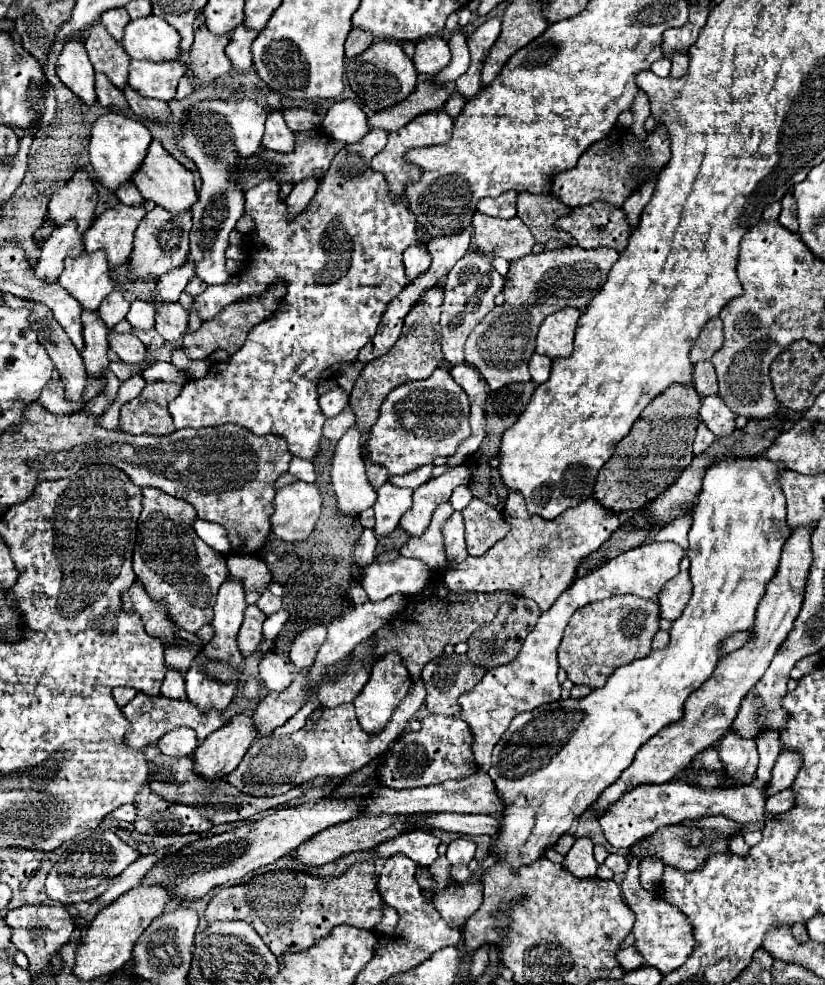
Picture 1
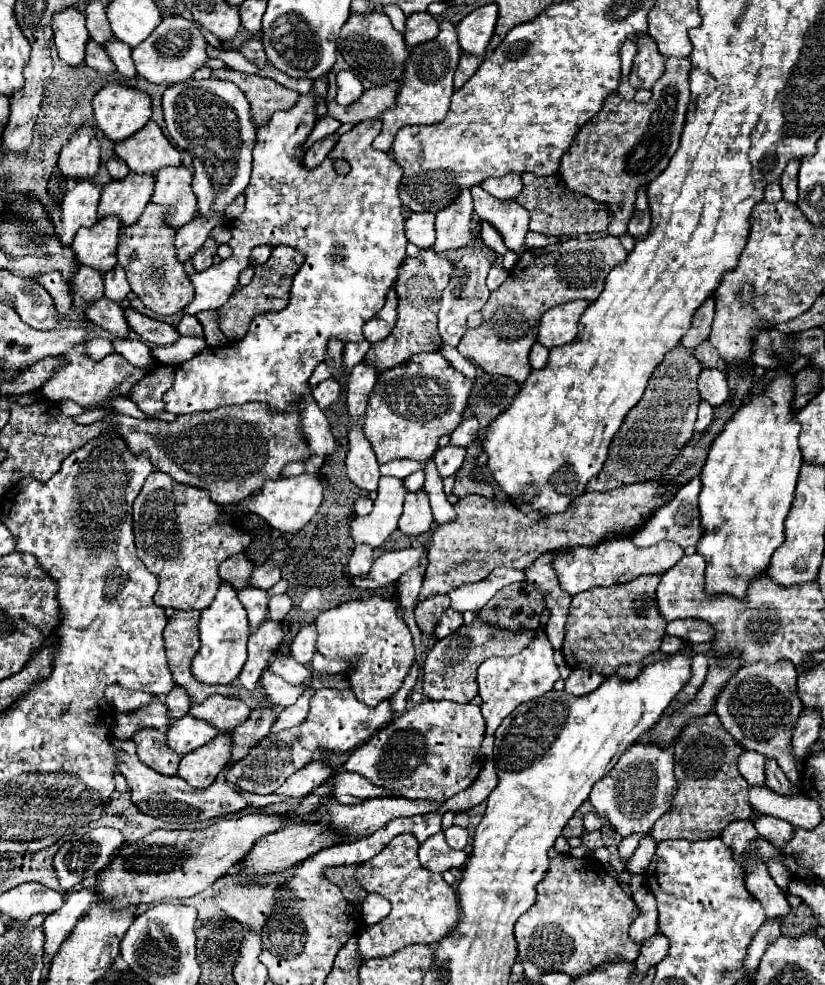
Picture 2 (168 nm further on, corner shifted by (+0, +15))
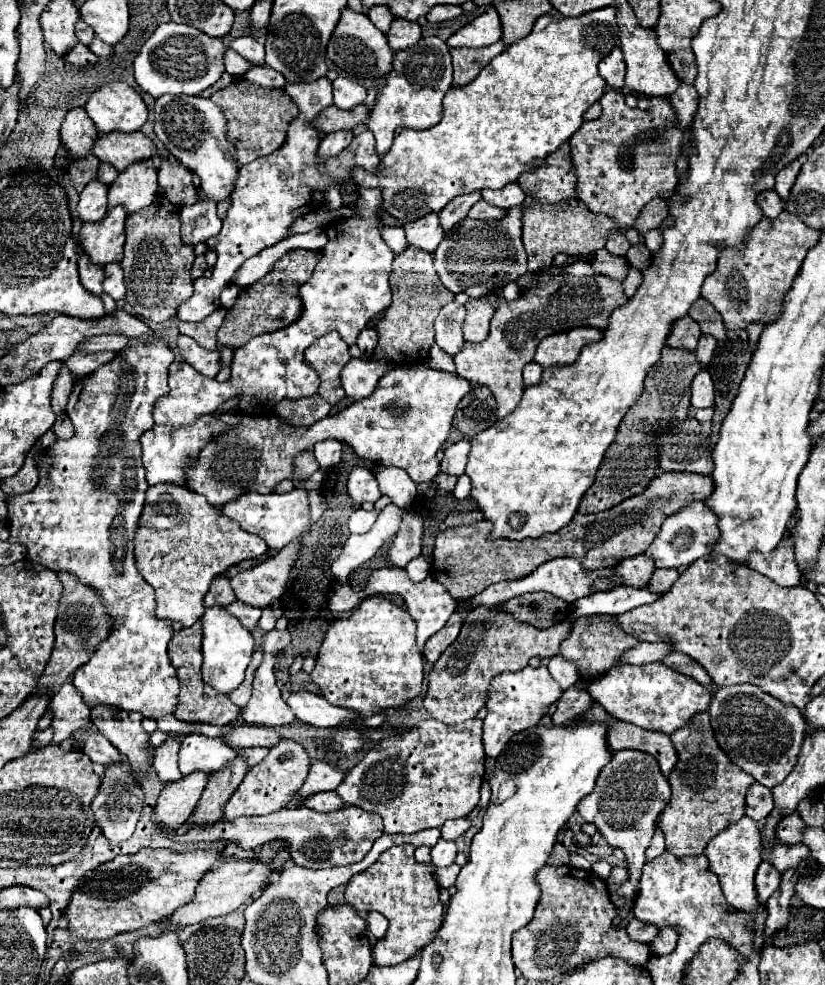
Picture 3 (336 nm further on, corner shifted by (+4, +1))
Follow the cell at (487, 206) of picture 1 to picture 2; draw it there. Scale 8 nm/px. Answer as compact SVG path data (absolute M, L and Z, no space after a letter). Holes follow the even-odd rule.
M511 173L511 175L499 177L499 179L495 179L495 177L485 179L481 183L481 187L497 199L515 199L519 195L519 191L523 189L523 181L521 181L521 175Z

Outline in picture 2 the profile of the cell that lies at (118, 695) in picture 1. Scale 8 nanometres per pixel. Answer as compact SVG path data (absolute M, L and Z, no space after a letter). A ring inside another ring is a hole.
M111 685L107 691L105 691L105 699L111 703L111 707L121 713L121 711L135 711L143 705L149 705L155 697L153 695L147 695L147 693L141 693L141 691L133 691L133 689L123 689L119 685Z

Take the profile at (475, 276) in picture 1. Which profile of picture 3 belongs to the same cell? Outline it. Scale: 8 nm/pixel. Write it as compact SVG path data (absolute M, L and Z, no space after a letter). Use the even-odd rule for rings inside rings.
M451 301L441 309L439 317L435 319L435 343L449 355L455 355L465 343L461 331L465 315L467 315L465 305Z

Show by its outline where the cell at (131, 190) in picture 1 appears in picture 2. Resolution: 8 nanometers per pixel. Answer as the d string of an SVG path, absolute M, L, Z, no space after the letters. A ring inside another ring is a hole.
M113 155L109 161L107 161L107 171L113 179L123 179L127 173L129 173L129 167L123 159L119 159L117 155Z

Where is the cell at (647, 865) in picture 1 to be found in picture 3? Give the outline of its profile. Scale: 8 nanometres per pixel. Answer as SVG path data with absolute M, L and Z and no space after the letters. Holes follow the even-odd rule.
M705 711L695 715L695 719L691 719L691 723L687 723L685 727L675 731L671 735L671 741L677 749L679 761L669 775L669 785L671 785L673 795L671 795L671 801L667 803L665 811L659 817L659 829L665 835L665 847L669 853L675 853L677 857L701 855L705 851L707 843L715 835L719 835L725 827L729 827L731 823L739 821L745 815L745 787L749 787L755 781L743 769L735 767L735 763L731 763L731 759L727 759L727 755L721 751L719 743L715 741L715 735L713 735L709 715Z

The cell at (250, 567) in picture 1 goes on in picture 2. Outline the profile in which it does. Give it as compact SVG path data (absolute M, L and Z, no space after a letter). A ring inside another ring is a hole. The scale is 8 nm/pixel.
M237 553L219 565L221 581L233 585L235 589L243 589L249 585L251 571L253 571L253 565L245 553Z

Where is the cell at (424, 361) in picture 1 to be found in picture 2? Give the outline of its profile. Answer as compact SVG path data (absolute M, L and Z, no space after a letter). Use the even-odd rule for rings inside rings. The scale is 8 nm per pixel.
M421 249L417 257L405 257L399 267L399 275L395 281L395 291L399 297L397 305L397 323L391 335L379 343L373 343L365 355L365 363L371 363L377 371L387 371L405 363L415 353L429 353L441 347L441 337L437 331L437 311L439 297L451 279L453 265L433 249Z

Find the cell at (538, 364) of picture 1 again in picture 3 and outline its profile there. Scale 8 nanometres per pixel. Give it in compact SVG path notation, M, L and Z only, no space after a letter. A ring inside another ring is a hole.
M535 361L527 363L527 365L523 367L523 381L525 381L525 387L537 385L537 383L541 381L541 371L543 371L543 367L541 367L539 363L535 363Z

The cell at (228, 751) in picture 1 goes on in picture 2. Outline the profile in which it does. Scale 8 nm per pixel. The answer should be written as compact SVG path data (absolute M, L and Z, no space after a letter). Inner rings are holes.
M217 735L211 743L181 757L177 777L187 781L193 789L207 789L225 769L231 755L231 737Z

